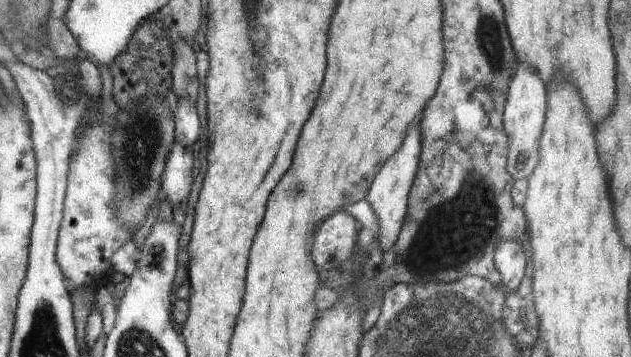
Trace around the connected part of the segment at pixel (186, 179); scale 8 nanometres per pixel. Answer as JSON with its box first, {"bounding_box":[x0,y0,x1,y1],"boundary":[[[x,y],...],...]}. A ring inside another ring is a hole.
{"bounding_box":[161,141,194,209],"boundary":[[[175,141],[161,176],[162,191],[172,209],[187,203],[189,193],[194,189],[191,176],[193,160],[192,147],[186,148],[181,142]]]}

